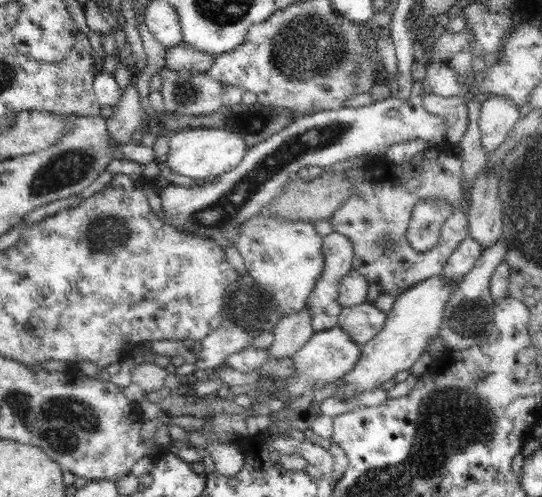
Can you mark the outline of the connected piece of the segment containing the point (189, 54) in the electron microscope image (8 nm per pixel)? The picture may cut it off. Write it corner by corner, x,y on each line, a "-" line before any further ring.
181,40
167,48
165,65
176,73
183,70
190,74
202,74
212,66
215,57
214,54
194,49

